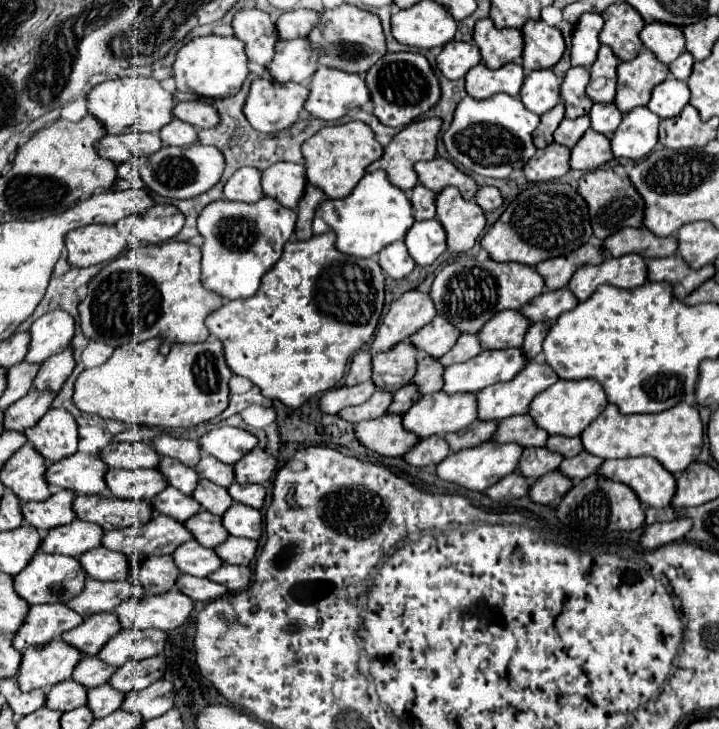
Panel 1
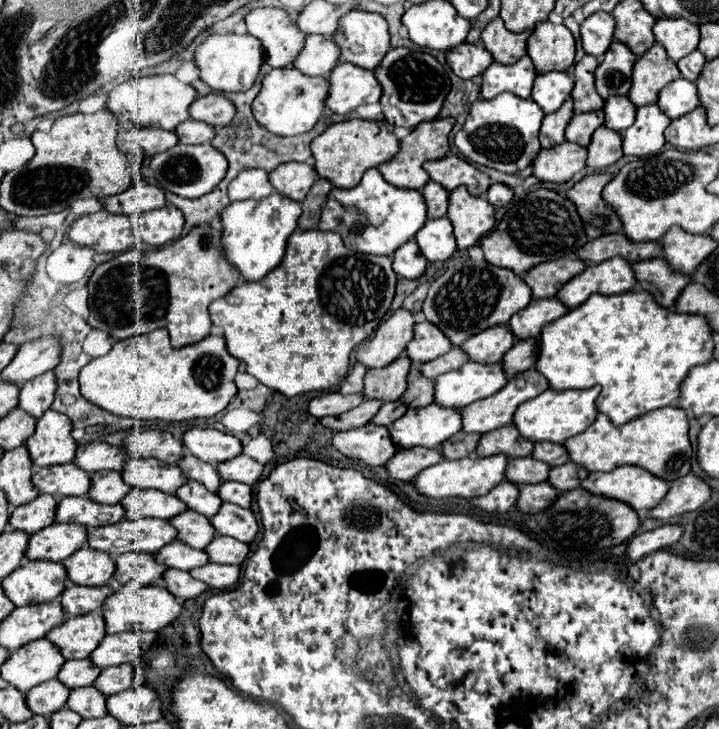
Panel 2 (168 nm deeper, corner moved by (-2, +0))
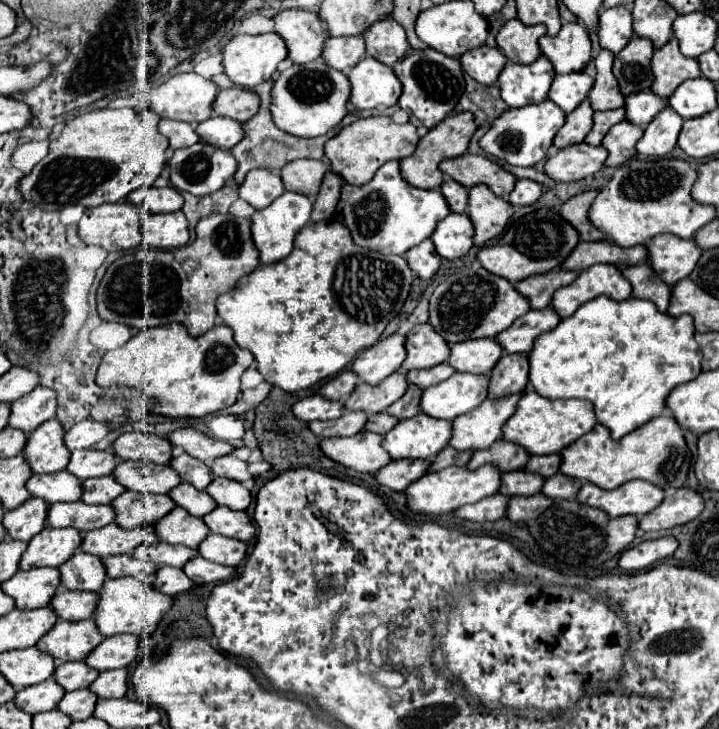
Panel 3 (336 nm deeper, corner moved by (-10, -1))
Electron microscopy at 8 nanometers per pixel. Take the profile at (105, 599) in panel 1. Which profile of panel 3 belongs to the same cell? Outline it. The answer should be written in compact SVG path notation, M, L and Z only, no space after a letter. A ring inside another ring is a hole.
M60 591L52 599L52 609L56 609L56 615L66 621L82 621L92 617L98 605L98 593L92 591Z

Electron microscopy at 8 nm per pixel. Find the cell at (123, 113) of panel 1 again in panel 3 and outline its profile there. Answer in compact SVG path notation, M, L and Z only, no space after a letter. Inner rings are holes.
M178 73L170 77L166 83L148 89L146 93L130 97L130 107L140 109L146 105L150 111L158 113L164 119L176 119L176 121L186 121L186 123L202 123L212 117L212 103L216 99L216 85L210 79L204 79L196 73Z

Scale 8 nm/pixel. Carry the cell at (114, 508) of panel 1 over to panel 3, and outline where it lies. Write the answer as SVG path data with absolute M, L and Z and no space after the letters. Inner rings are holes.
M84 501L76 503L56 503L50 505L48 523L52 527L74 527L80 531L90 531L114 523L116 511L112 505L88 505Z

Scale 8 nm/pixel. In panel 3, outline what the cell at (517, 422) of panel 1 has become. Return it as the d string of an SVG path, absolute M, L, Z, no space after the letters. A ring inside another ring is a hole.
M500 439L496 441L496 445L492 445L492 449L476 451L468 467L478 469L484 463L496 463L500 471L516 471L516 469L524 469L528 459L530 459L530 453L524 451L524 447L510 443L506 439Z

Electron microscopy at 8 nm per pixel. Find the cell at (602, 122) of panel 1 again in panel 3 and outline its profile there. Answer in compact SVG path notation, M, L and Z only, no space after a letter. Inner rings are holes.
M650 89L648 91L640 91L640 93L632 93L626 97L624 101L624 109L626 109L626 121L630 121L632 125L648 125L648 121L652 121L652 117L666 107L666 99L656 97Z

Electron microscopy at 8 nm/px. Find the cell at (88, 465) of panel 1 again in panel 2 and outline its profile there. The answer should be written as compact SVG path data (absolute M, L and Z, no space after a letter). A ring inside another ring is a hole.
M74 464L48 466L34 472L32 484L38 492L54 496L84 496L90 490L90 474Z

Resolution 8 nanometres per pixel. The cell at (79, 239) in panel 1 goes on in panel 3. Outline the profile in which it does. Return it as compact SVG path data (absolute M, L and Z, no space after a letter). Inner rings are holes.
M108 203L100 207L86 209L84 217L78 223L78 235L88 245L98 245L106 251L126 251L136 249L142 245L142 233L140 233L140 207L130 203Z

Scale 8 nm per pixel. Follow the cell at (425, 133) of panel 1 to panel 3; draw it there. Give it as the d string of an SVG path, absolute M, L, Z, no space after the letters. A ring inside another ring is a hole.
M450 113L444 121L440 121L440 125L432 127L416 145L416 151L400 161L400 173L402 179L418 189L438 189L442 185L442 171L438 169L438 163L456 155L464 155L468 149L468 141L472 137L472 133L476 131L476 123L474 123L474 115L472 113Z

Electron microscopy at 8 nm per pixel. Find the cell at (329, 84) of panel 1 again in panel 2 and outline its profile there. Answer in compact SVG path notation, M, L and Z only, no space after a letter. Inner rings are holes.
M342 62L330 74L330 94L326 106L336 114L348 114L360 104L378 102L380 96L382 88L372 70Z

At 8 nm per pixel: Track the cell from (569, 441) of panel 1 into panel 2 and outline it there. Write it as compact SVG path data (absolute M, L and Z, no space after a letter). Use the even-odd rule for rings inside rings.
M538 442L534 444L534 452L532 458L542 460L548 466L560 466L568 462L568 452L564 446L560 444L552 444L552 442Z

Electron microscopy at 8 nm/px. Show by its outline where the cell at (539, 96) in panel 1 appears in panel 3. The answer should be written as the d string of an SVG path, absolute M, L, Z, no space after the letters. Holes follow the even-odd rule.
M566 73L566 75L556 75L548 93L548 99L554 101L564 113L574 111L590 93L592 89L592 77L586 73Z

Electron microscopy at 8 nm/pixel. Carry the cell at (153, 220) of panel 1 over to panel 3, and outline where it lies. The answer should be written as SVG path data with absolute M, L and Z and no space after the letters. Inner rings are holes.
M182 211L146 215L142 221L144 243L156 249L176 249L188 243L188 221Z

